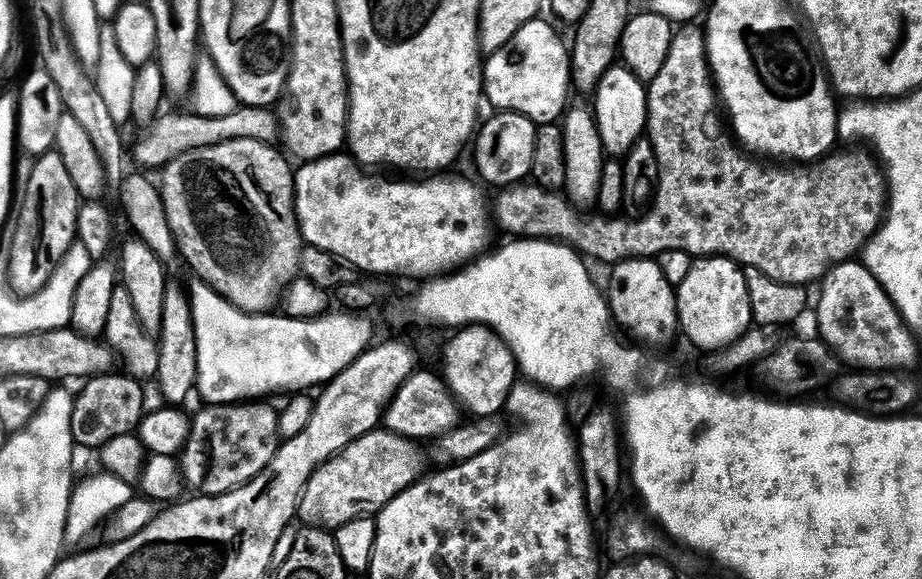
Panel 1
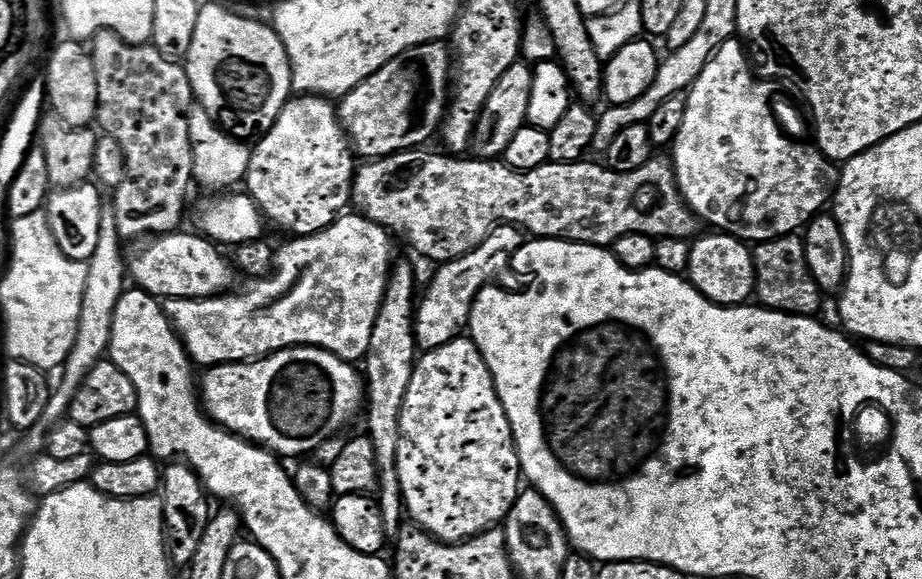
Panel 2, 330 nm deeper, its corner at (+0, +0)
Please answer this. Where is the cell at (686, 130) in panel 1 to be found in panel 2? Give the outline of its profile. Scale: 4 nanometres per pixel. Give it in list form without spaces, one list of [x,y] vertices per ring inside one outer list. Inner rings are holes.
[[[409,150],[365,163],[355,173],[352,181],[351,203],[354,208],[356,204],[357,213],[380,224],[389,233],[404,231],[413,250],[428,260],[457,260],[467,252],[474,252],[501,225],[511,226],[525,233],[532,232],[528,234],[536,238],[576,240],[579,244],[601,246],[611,246],[626,234],[646,234],[653,238],[668,237],[687,242],[697,235],[698,217],[685,204],[684,195],[676,185],[676,169],[667,159],[651,158],[632,173],[616,173],[600,162],[549,162],[529,172],[513,172],[507,164],[495,159],[462,160],[466,158],[457,158],[452,154],[428,156],[416,168],[420,154],[419,151]]]

